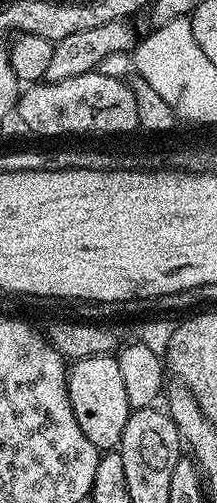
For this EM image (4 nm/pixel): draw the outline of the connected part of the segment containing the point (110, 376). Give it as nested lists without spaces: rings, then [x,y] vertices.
[[[90,356],[75,360],[69,366],[66,386],[76,423],[80,423],[80,431],[88,435],[99,451],[117,450],[122,443],[124,423],[128,423],[132,412],[128,394],[124,391],[124,379],[120,375],[117,356]]]

